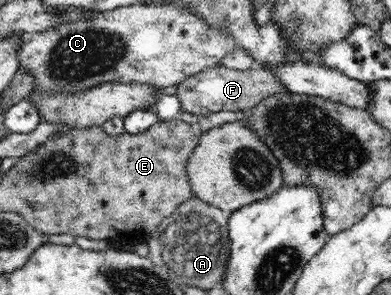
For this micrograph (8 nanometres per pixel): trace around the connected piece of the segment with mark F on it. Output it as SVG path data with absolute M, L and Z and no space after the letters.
M216 65L181 81L177 84L175 94L179 97L182 111L199 116L217 111L245 111L263 99L284 91L286 89L270 70L256 67L236 70Z

